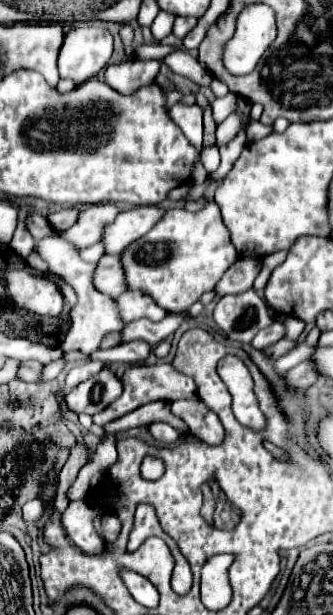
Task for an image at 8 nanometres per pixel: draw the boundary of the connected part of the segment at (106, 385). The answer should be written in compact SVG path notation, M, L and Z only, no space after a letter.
M108 367L100 369L86 383L80 383L66 395L66 403L76 413L100 413L106 409L118 395L122 395L122 383L114 371Z

